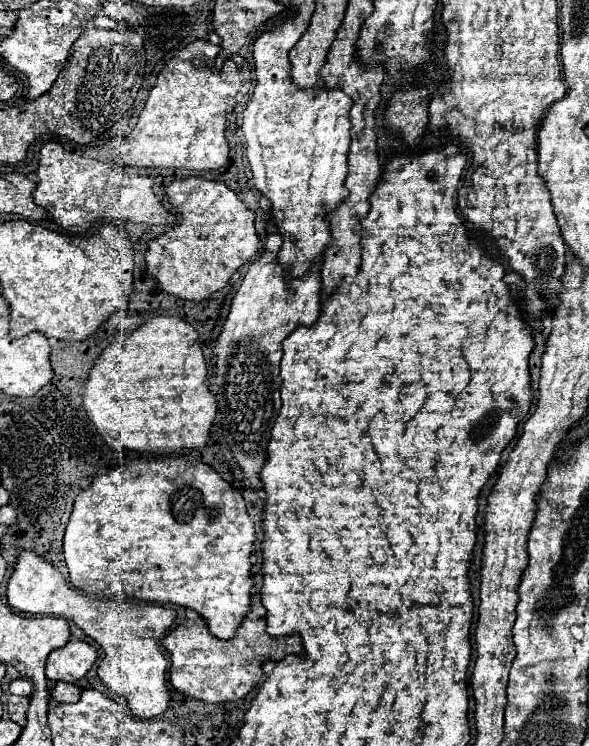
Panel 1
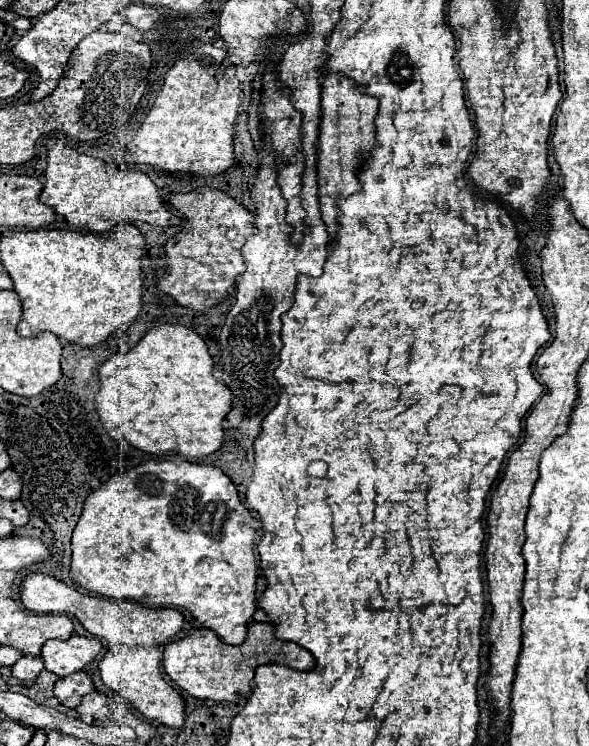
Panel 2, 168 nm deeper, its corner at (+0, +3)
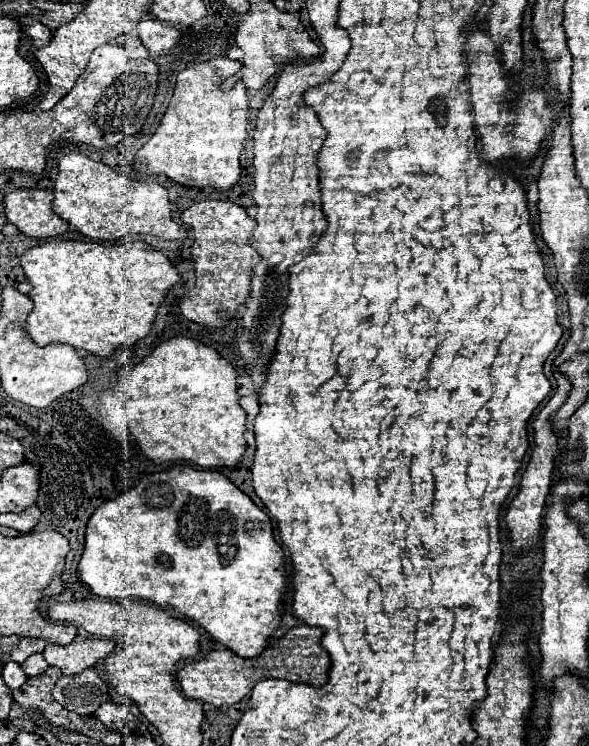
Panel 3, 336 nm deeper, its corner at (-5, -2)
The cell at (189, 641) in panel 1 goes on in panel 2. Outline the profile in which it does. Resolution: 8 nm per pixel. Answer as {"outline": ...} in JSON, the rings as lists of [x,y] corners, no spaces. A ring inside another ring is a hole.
{"outline":[[[253,621],[249,625],[247,639],[241,645],[223,643],[211,629],[191,629],[189,635],[171,641],[163,647],[163,667],[171,681],[193,697],[213,701],[235,701],[237,697],[247,695],[247,687],[251,687],[257,665],[281,663],[301,671],[309,671],[315,665],[313,655],[279,655],[279,651],[279,639],[273,635],[273,627],[269,623]]]}

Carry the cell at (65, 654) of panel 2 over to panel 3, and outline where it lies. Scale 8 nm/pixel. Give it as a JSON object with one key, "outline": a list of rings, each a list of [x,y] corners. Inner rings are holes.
{"outline":[[[88,638],[82,642],[70,642],[66,646],[48,644],[44,648],[44,658],[50,666],[58,666],[62,674],[80,674],[82,670],[94,666],[100,658],[114,650],[112,640]]]}

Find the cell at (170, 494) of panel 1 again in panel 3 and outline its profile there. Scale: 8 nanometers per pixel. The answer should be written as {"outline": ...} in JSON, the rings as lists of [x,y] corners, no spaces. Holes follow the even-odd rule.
{"outline":[[[180,464],[174,466],[174,470],[148,476],[136,488],[104,502],[92,514],[78,572],[82,582],[100,598],[142,598],[158,606],[170,604],[174,612],[206,628],[216,642],[224,644],[234,654],[254,658],[262,654],[278,628],[280,604],[288,590],[286,566],[284,550],[274,540],[268,514],[262,512],[250,496],[238,490],[220,472]]]}

